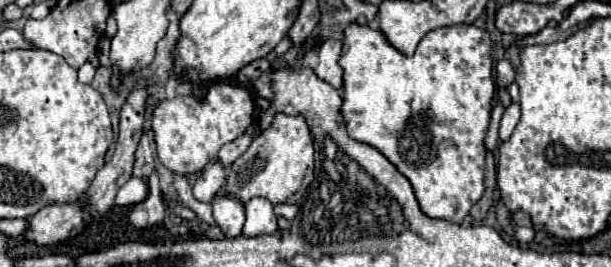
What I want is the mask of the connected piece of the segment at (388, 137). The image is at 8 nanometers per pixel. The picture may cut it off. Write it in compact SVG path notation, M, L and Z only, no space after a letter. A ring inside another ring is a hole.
M351 24L345 30L341 68L345 70L343 86L343 116L347 122L347 132L353 140L377 148L413 186L421 210L431 218L445 218L457 224L469 214L469 208L483 196L483 172L485 172L485 140L491 120L491 100L495 96L493 64L491 64L491 40L489 34L473 24L457 24L449 28L437 28L423 36L413 56L403 56L397 52L381 34L369 26ZM427 116L427 126L431 132L431 144L435 148L435 158L427 162L411 160L409 146L405 146L403 130L411 118Z

